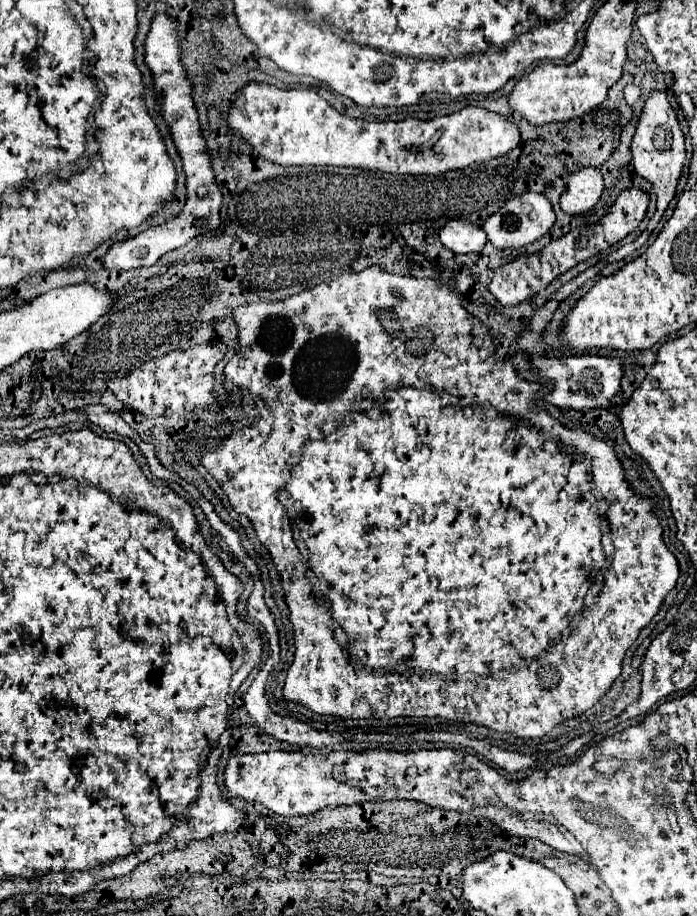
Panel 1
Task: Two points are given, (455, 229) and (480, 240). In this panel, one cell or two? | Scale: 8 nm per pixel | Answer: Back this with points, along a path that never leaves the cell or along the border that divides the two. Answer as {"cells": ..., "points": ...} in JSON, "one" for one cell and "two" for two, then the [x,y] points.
{"cells":"one","points":[[467,237]]}

